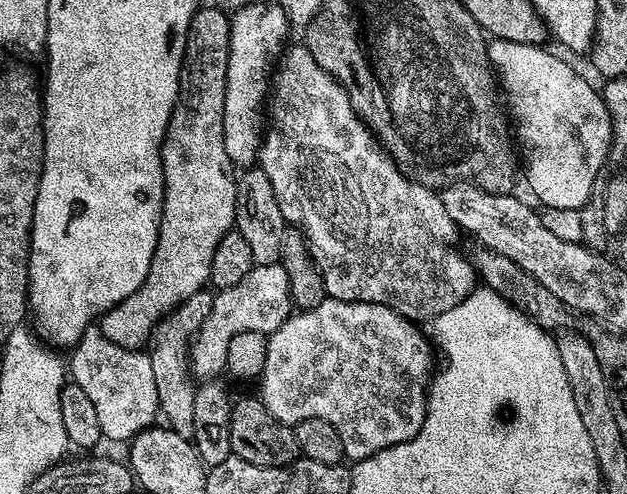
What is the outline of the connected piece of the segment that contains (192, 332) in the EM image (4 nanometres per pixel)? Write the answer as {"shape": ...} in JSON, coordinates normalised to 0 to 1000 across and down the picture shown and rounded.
{"shape":[[[324,583],[303,601],[293,601],[265,642],[257,644],[252,658],[244,660],[244,706],[236,709],[241,751],[247,751],[247,791],[255,842],[260,852],[263,844],[262,858],[268,866],[298,887],[306,887],[308,881],[305,856],[311,826],[311,771],[305,761],[301,737],[303,698],[324,662],[330,638],[337,638],[340,605],[341,595],[332,583]]]}

